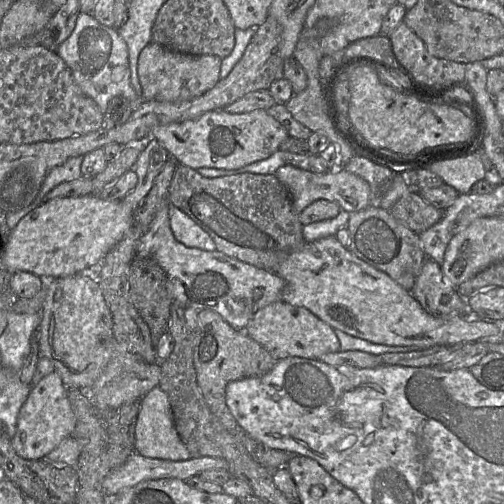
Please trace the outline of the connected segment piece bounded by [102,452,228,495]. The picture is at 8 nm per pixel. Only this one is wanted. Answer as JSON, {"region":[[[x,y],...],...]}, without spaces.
{"region":[[[135,452],[105,478],[102,489],[105,495],[112,495],[147,480],[175,478],[187,481],[209,469],[228,470],[228,463],[214,457],[173,461],[150,458]]]}

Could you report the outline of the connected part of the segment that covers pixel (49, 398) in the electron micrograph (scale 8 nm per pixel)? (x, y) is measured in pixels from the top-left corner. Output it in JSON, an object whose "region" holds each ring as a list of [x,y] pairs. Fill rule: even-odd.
{"region":[[[54,370],[31,386],[28,398],[19,411],[12,445],[16,453],[24,459],[43,459],[64,440],[73,437],[75,426],[76,417],[68,398],[68,388]]]}

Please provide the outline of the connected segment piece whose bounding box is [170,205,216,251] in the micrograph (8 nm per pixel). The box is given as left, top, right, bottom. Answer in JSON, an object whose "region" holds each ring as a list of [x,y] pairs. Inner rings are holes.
{"region":[[[174,205],[170,208],[170,226],[175,238],[184,245],[206,251],[216,250],[210,235],[189,215]]]}

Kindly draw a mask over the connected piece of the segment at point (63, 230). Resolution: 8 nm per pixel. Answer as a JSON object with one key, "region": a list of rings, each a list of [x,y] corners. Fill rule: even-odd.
{"region":[[[96,194],[50,199],[11,231],[3,250],[4,264],[12,272],[28,271],[42,279],[88,274],[125,236],[133,218],[134,211],[122,200],[105,200]]]}

